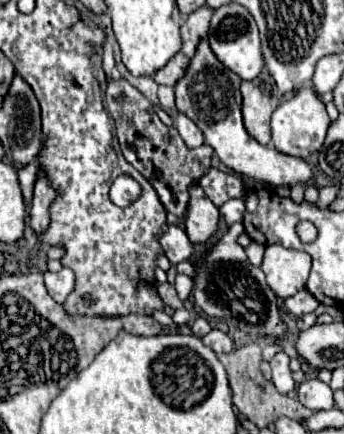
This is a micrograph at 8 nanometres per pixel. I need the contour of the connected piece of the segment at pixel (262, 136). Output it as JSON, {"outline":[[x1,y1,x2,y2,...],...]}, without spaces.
{"outline":[[268,71,252,81,242,81,242,117,246,131,262,145,270,143,270,117,282,103,282,93]]}

